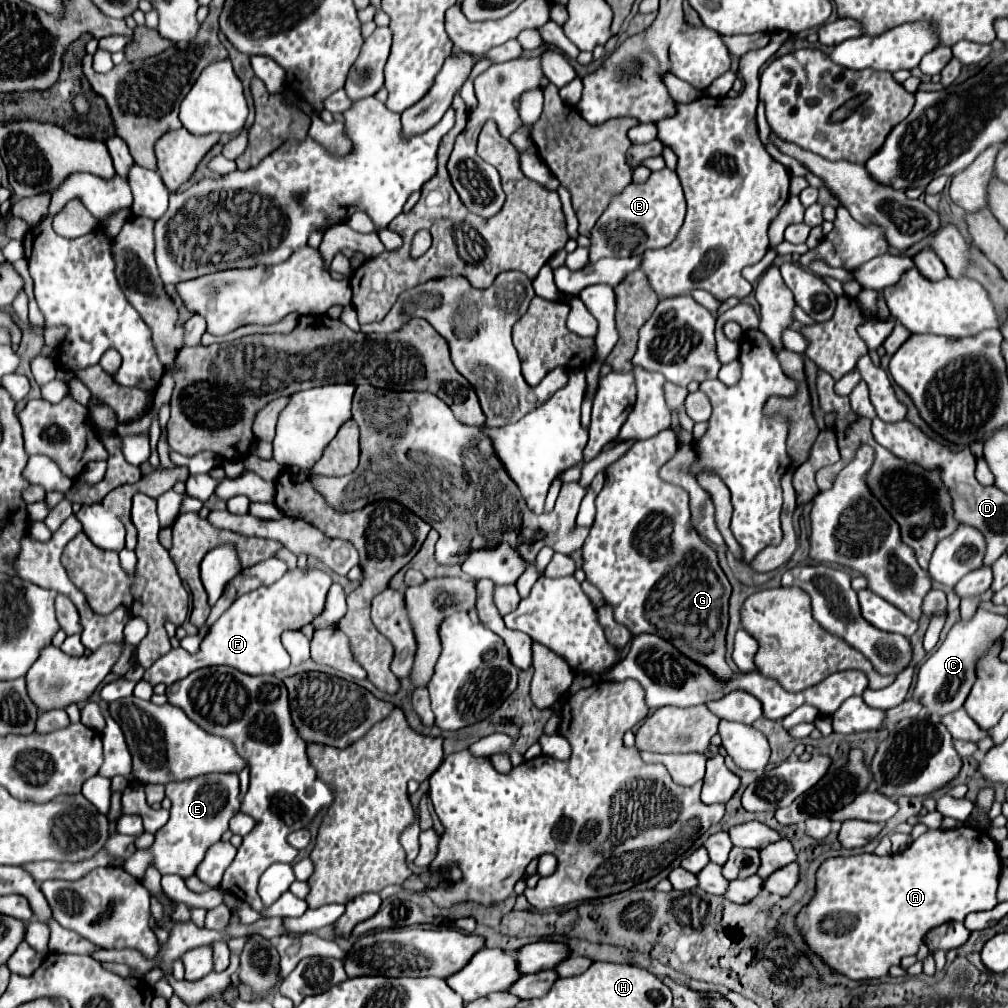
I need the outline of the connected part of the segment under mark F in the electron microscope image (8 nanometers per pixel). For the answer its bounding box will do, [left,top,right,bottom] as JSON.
[143,570,331,686]

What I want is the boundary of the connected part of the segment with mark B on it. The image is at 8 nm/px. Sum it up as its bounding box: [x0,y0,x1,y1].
[589,168,685,262]

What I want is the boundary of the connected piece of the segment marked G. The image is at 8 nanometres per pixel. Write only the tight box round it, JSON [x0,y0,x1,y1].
[581,430,733,682]

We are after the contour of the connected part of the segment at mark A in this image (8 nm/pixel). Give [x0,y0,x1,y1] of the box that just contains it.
[795,826,1001,980]

